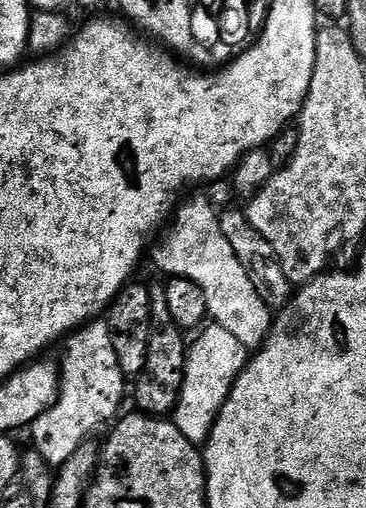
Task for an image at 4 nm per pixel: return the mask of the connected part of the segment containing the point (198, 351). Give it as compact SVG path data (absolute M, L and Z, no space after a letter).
M209 325L201 333L194 343L192 340L188 344L189 356L185 362L185 380L175 412L179 433L183 433L187 441L198 445L209 442L209 434L215 425L217 415L223 409L235 381L241 376L242 369L251 358L246 347L239 345L239 340L233 334L227 333L227 329Z

